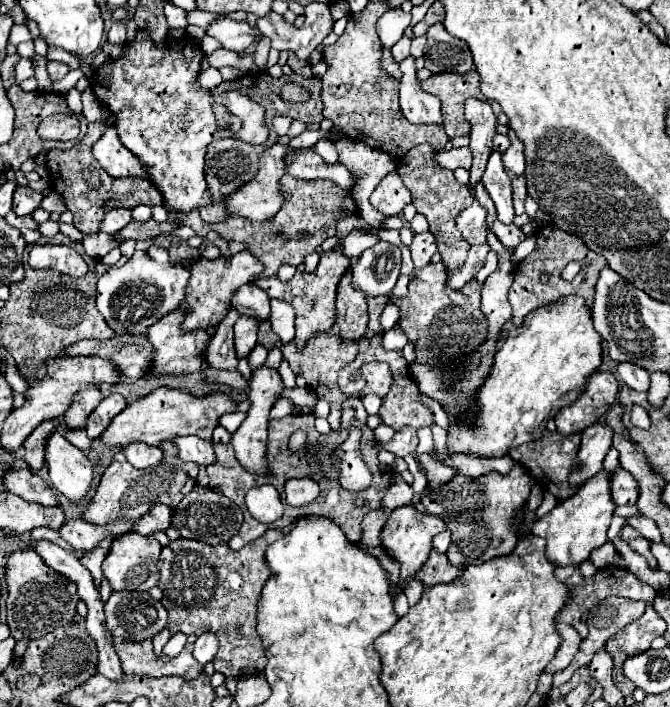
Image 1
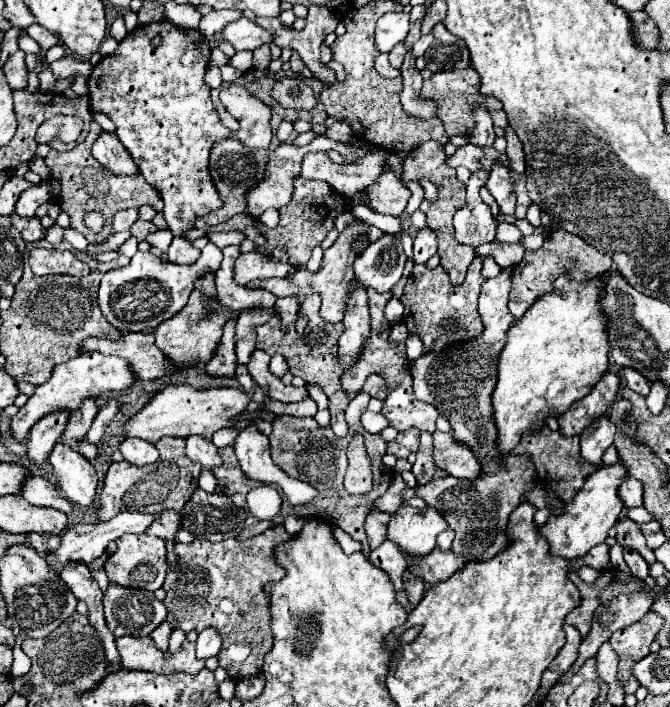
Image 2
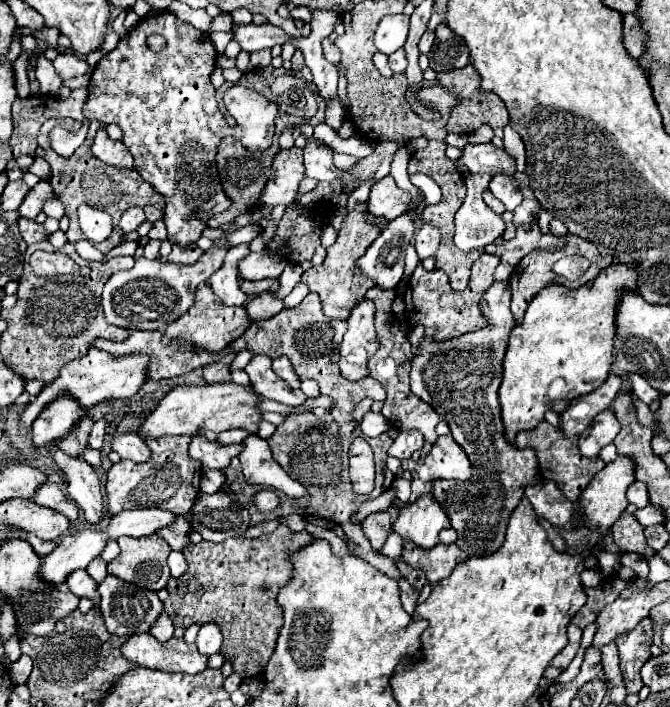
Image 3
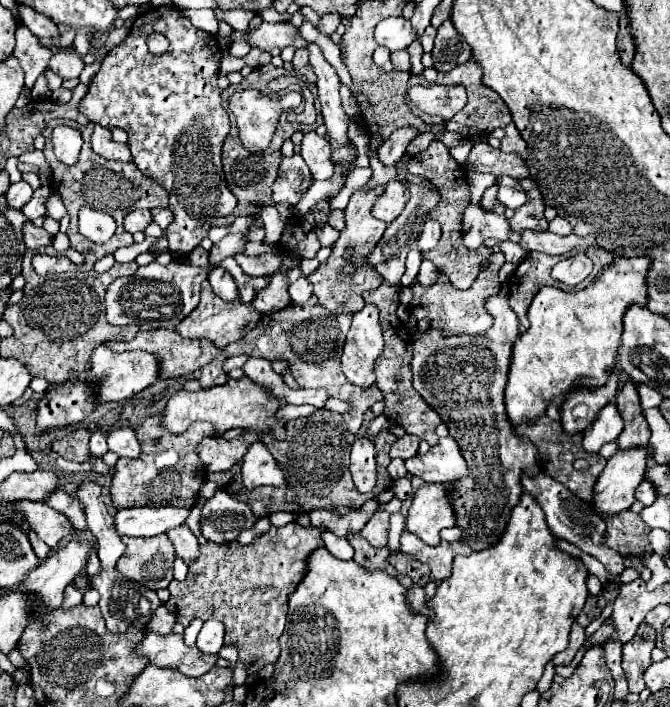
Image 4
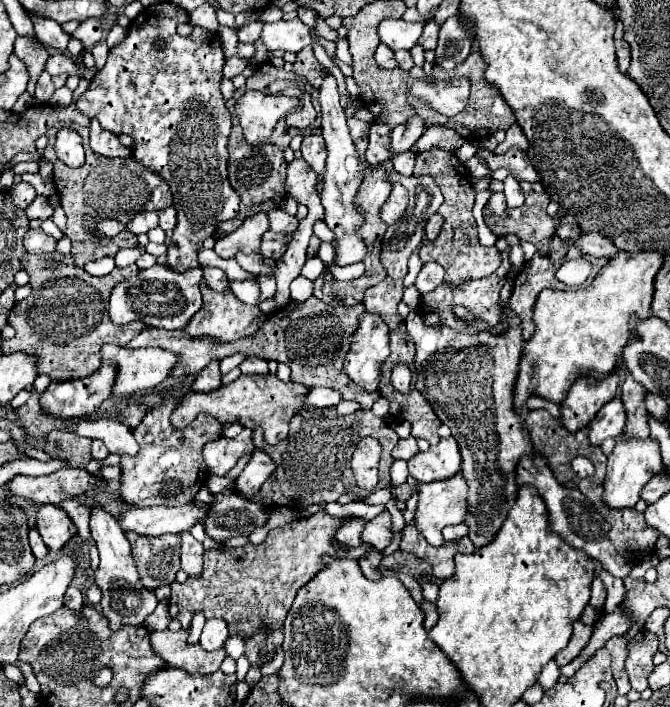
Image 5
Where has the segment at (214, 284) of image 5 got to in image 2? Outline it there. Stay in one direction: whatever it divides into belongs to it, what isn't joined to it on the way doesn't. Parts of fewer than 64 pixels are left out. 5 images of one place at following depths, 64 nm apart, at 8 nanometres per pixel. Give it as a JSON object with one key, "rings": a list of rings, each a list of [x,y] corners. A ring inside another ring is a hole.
{"rings":[[[226,246],[224,250],[224,260],[222,266],[216,274],[216,290],[218,290],[218,300],[222,302],[222,306],[230,308],[230,310],[254,310],[256,306],[260,308],[272,308],[276,302],[276,296],[266,292],[266,290],[258,290],[258,288],[246,288],[246,286],[238,286],[232,280],[232,264],[238,258],[240,250],[236,246]]]}

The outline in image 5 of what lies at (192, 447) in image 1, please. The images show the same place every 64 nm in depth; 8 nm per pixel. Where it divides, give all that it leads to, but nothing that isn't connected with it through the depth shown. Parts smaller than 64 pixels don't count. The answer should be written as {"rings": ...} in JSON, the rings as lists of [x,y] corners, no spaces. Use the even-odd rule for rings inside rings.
{"rings":[[[244,427],[236,438],[218,438],[212,442],[204,444],[202,456],[204,462],[210,470],[210,474],[224,476],[228,470],[236,466],[236,462],[254,450],[254,440],[252,440],[252,430]]]}

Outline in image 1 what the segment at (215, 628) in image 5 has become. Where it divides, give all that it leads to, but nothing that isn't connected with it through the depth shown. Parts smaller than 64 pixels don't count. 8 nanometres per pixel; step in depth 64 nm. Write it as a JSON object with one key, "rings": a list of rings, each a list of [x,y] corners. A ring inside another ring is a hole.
{"rings":[[[206,632],[202,636],[198,636],[198,640],[194,642],[194,658],[200,662],[200,664],[206,664],[206,662],[212,662],[214,654],[218,652],[218,640],[212,632]]]}

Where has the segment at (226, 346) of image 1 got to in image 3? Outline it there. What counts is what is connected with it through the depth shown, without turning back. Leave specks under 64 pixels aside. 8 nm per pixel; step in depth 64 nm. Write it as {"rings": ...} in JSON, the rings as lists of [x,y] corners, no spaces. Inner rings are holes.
{"rings":[[[226,350],[224,358],[218,360],[218,362],[212,362],[208,366],[204,366],[204,380],[208,384],[216,384],[216,382],[228,382],[232,380],[232,374],[230,374],[230,364],[232,364],[232,358],[236,354],[232,350]]]}

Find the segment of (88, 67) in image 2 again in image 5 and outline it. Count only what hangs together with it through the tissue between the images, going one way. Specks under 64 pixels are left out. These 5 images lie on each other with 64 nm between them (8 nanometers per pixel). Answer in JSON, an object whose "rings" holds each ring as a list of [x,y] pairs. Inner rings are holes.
{"rings":[[[52,54],[46,62],[46,72],[50,76],[56,76],[56,74],[68,74],[68,76],[78,76],[80,74],[80,64],[78,60],[66,56],[66,54]]]}

